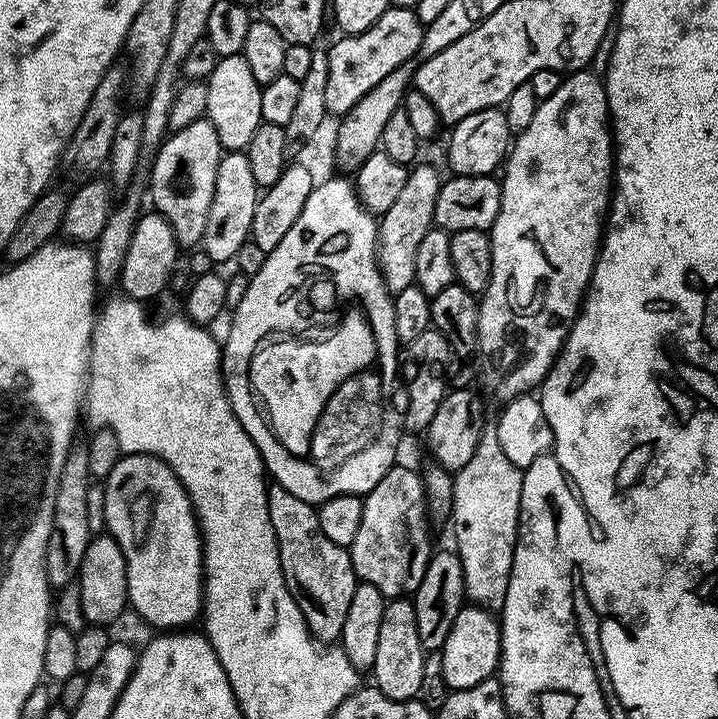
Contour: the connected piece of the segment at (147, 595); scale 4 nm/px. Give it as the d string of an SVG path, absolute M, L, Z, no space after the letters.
M124 454L120 461L110 470L110 474L103 481L104 502L106 504L106 532L113 536L126 558L126 578L128 579L128 603L131 611L136 611L148 624L153 624L156 630L184 630L201 619L204 602L204 542L201 525L196 522L196 511L192 508L192 499L186 494L182 482L176 477L176 472L164 460L157 456L143 454Z

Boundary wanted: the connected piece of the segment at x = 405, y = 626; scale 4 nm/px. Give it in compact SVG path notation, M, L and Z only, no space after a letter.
M408 598L389 599L384 606L382 626L378 630L378 654L374 654L370 669L370 675L376 679L373 680L374 687L391 700L417 699L422 686L425 655L422 638L418 638L415 603Z

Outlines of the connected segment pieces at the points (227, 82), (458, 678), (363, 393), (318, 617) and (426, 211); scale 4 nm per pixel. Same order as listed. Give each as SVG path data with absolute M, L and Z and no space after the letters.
M244 55L219 57L206 83L206 118L218 130L221 149L230 152L247 149L254 130L262 123L262 86L254 78Z
M469 603L461 608L458 618L454 618L454 626L450 626L450 634L446 634L442 654L441 674L449 689L478 686L478 682L493 679L500 667L500 621L489 609Z
M367 370L348 376L334 390L330 402L322 410L318 422L310 429L312 456L321 469L332 470L343 465L351 456L365 451L381 431L380 419L386 411L383 382L376 370Z
M273 483L269 487L268 509L286 586L294 602L298 602L298 610L302 610L313 638L321 644L335 645L342 634L342 626L346 626L350 598L354 598L358 583L351 551L338 546L338 542L330 542L320 525L319 511L313 505L302 502L302 498L294 498L294 494L282 485Z
M417 163L408 173L397 201L384 212L377 225L377 263L381 268L384 284L395 294L416 283L418 248L422 239L434 226L434 205L440 193L441 176L428 164Z

